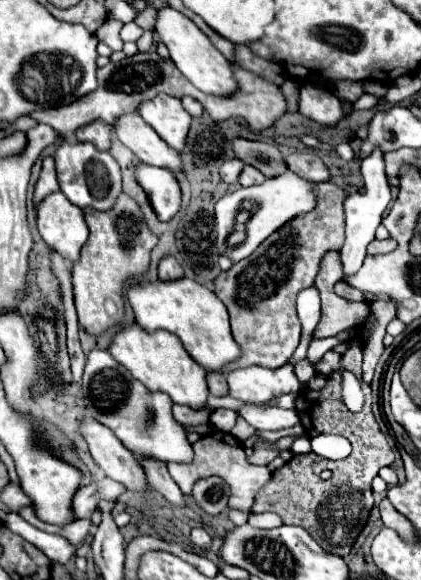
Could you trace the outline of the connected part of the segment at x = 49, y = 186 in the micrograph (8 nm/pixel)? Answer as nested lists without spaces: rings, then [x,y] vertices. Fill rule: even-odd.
[[[45,158],[45,180],[39,180],[39,196],[35,196],[33,202],[39,204],[39,200],[43,200],[47,194],[57,190],[59,190],[59,182],[55,176],[55,162],[53,158]]]

